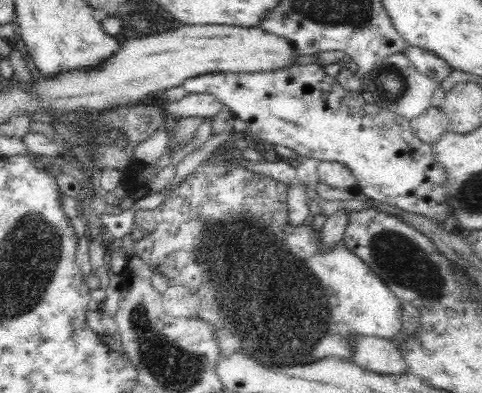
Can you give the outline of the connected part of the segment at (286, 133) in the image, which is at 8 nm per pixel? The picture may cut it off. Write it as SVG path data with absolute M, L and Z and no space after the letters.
M316 63L288 66L264 72L215 72L199 74L182 84L187 94L212 94L232 111L234 118L246 124L254 141L264 140L275 146L285 146L298 158L313 158L318 162L339 162L350 169L357 186L369 199L384 202L404 212L424 216L447 227L457 229L448 199L448 175L438 162L432 147L416 138L410 121L393 112L382 110L362 99L362 91L340 88Z

